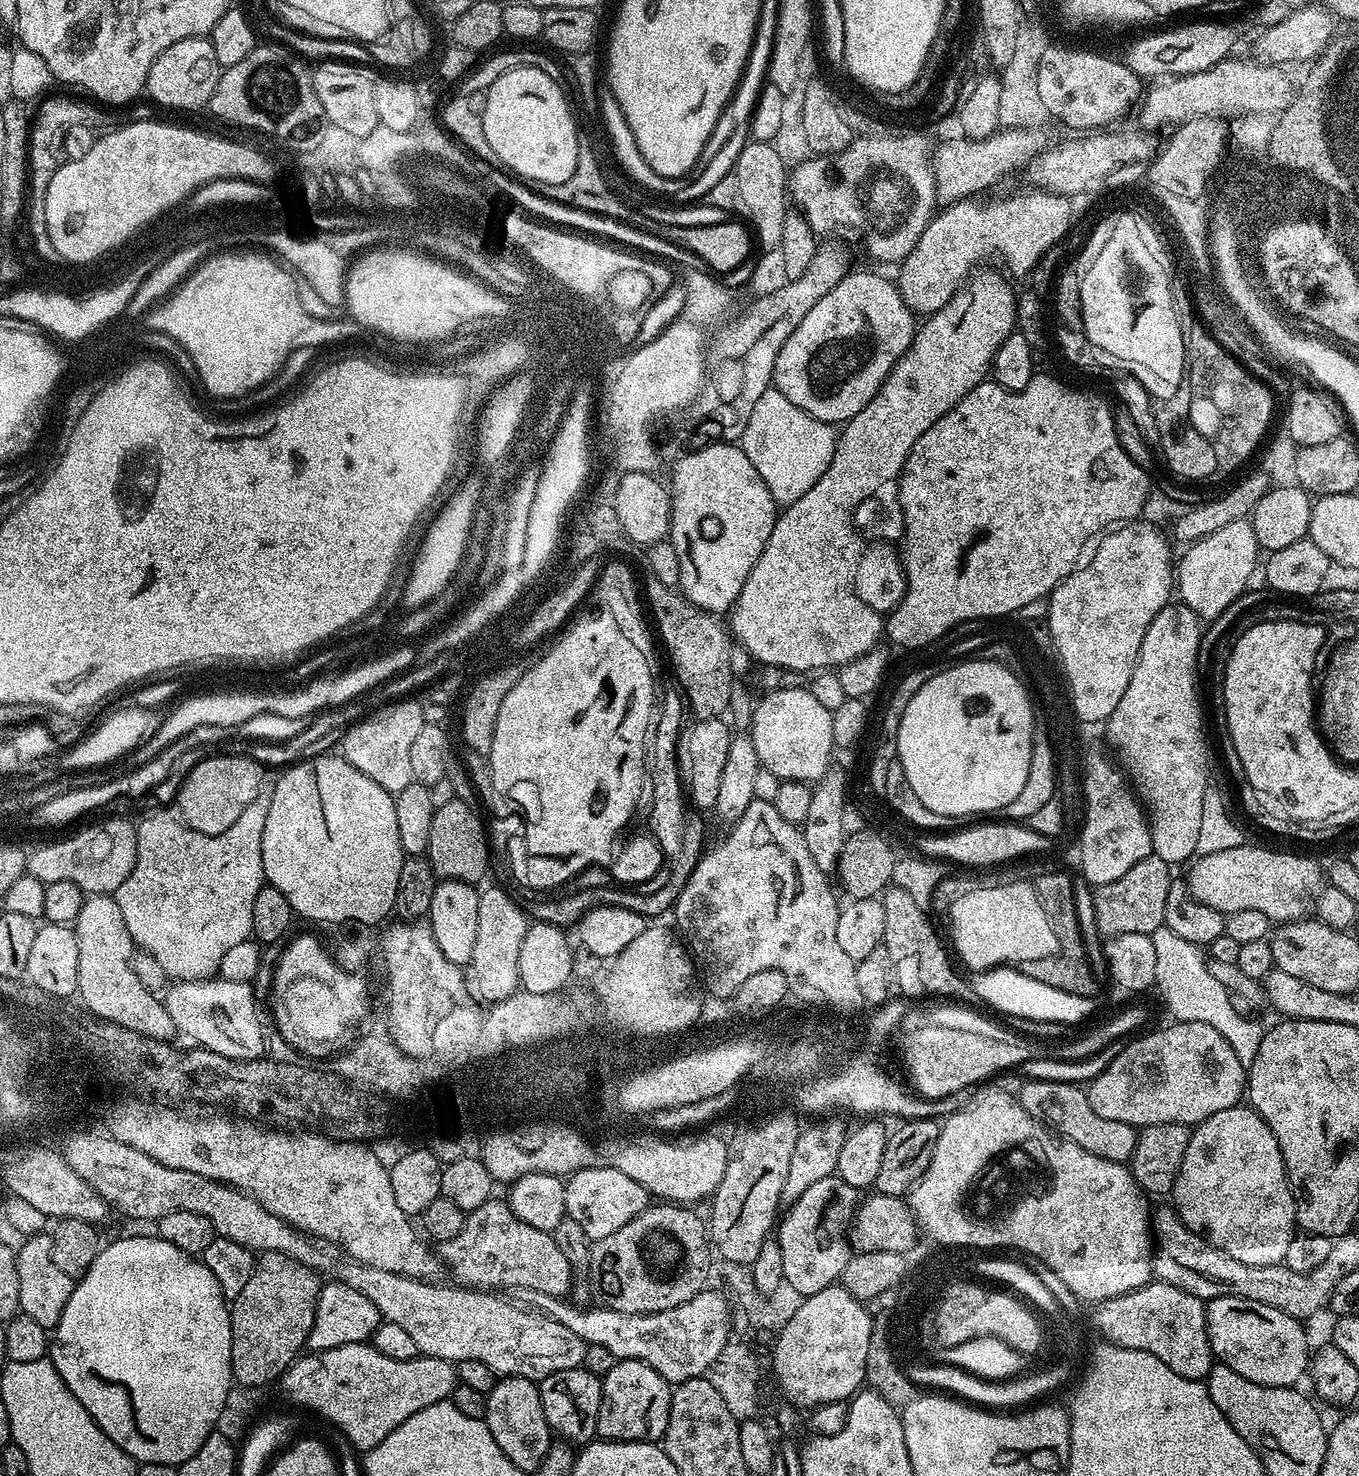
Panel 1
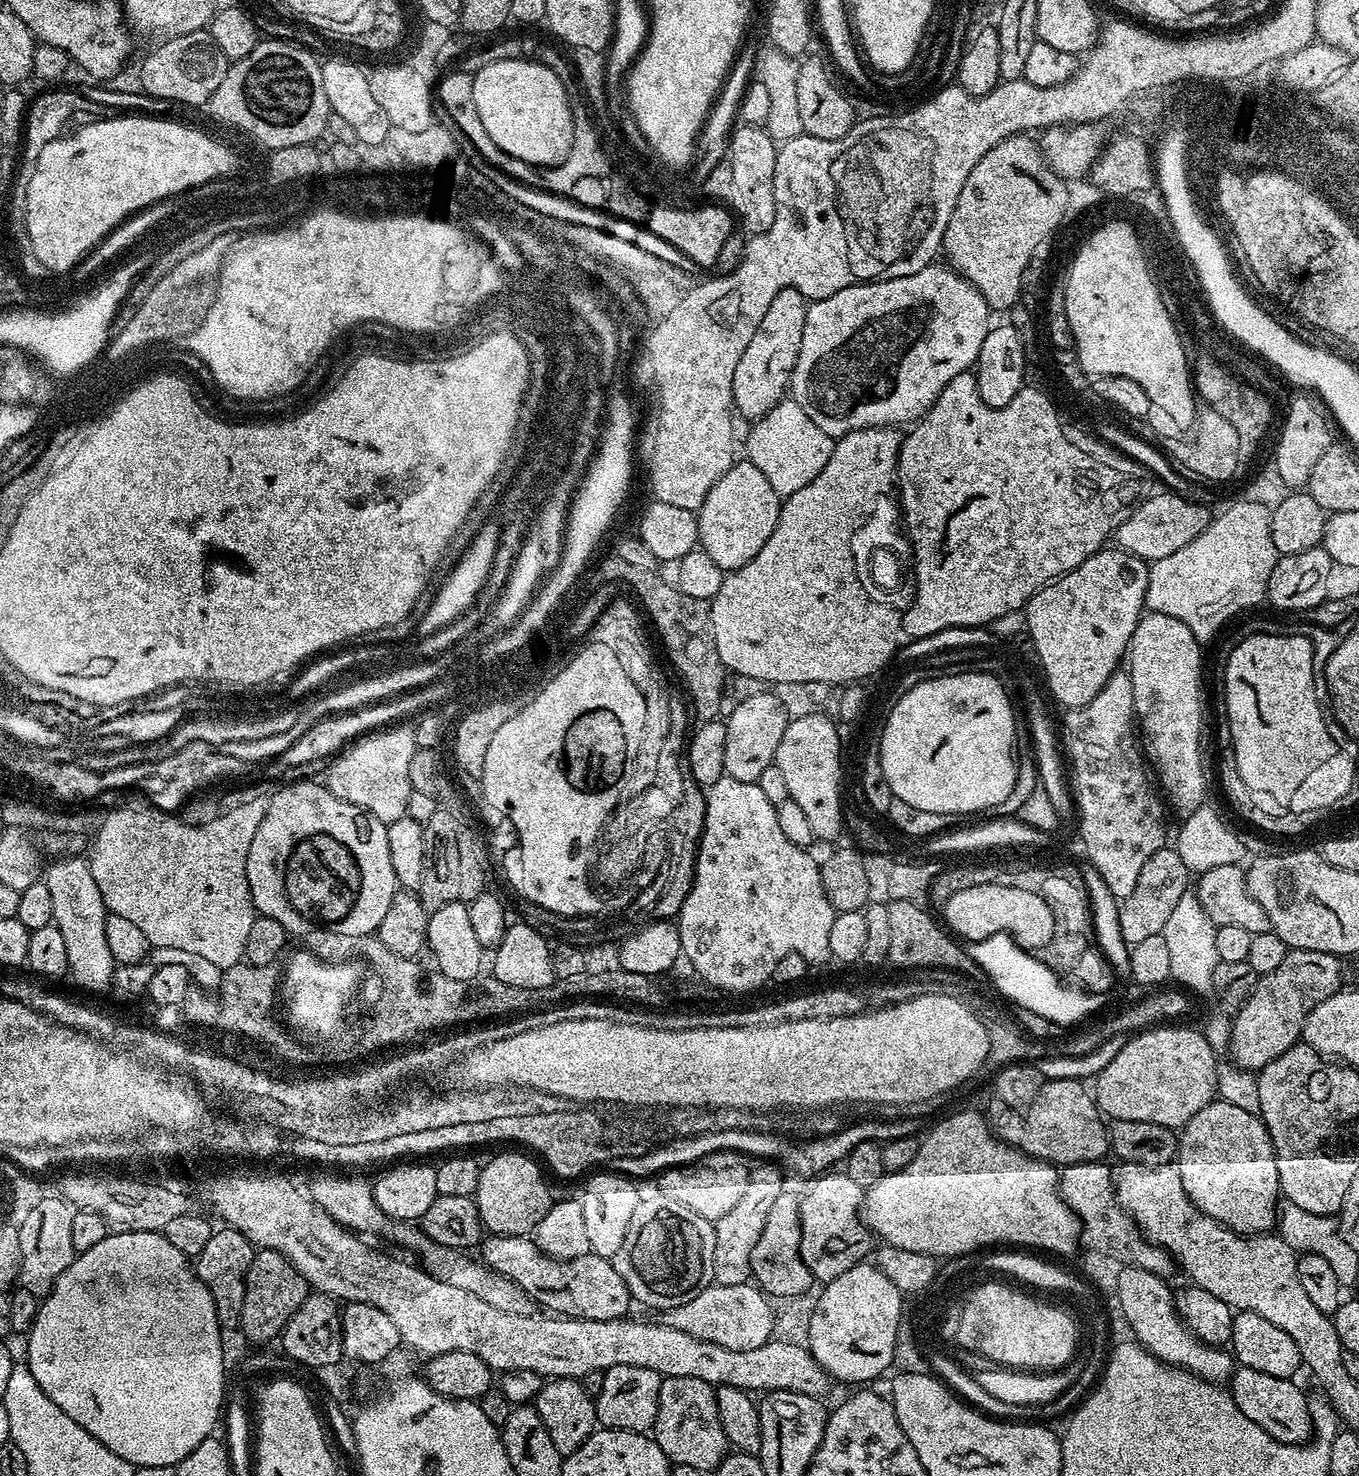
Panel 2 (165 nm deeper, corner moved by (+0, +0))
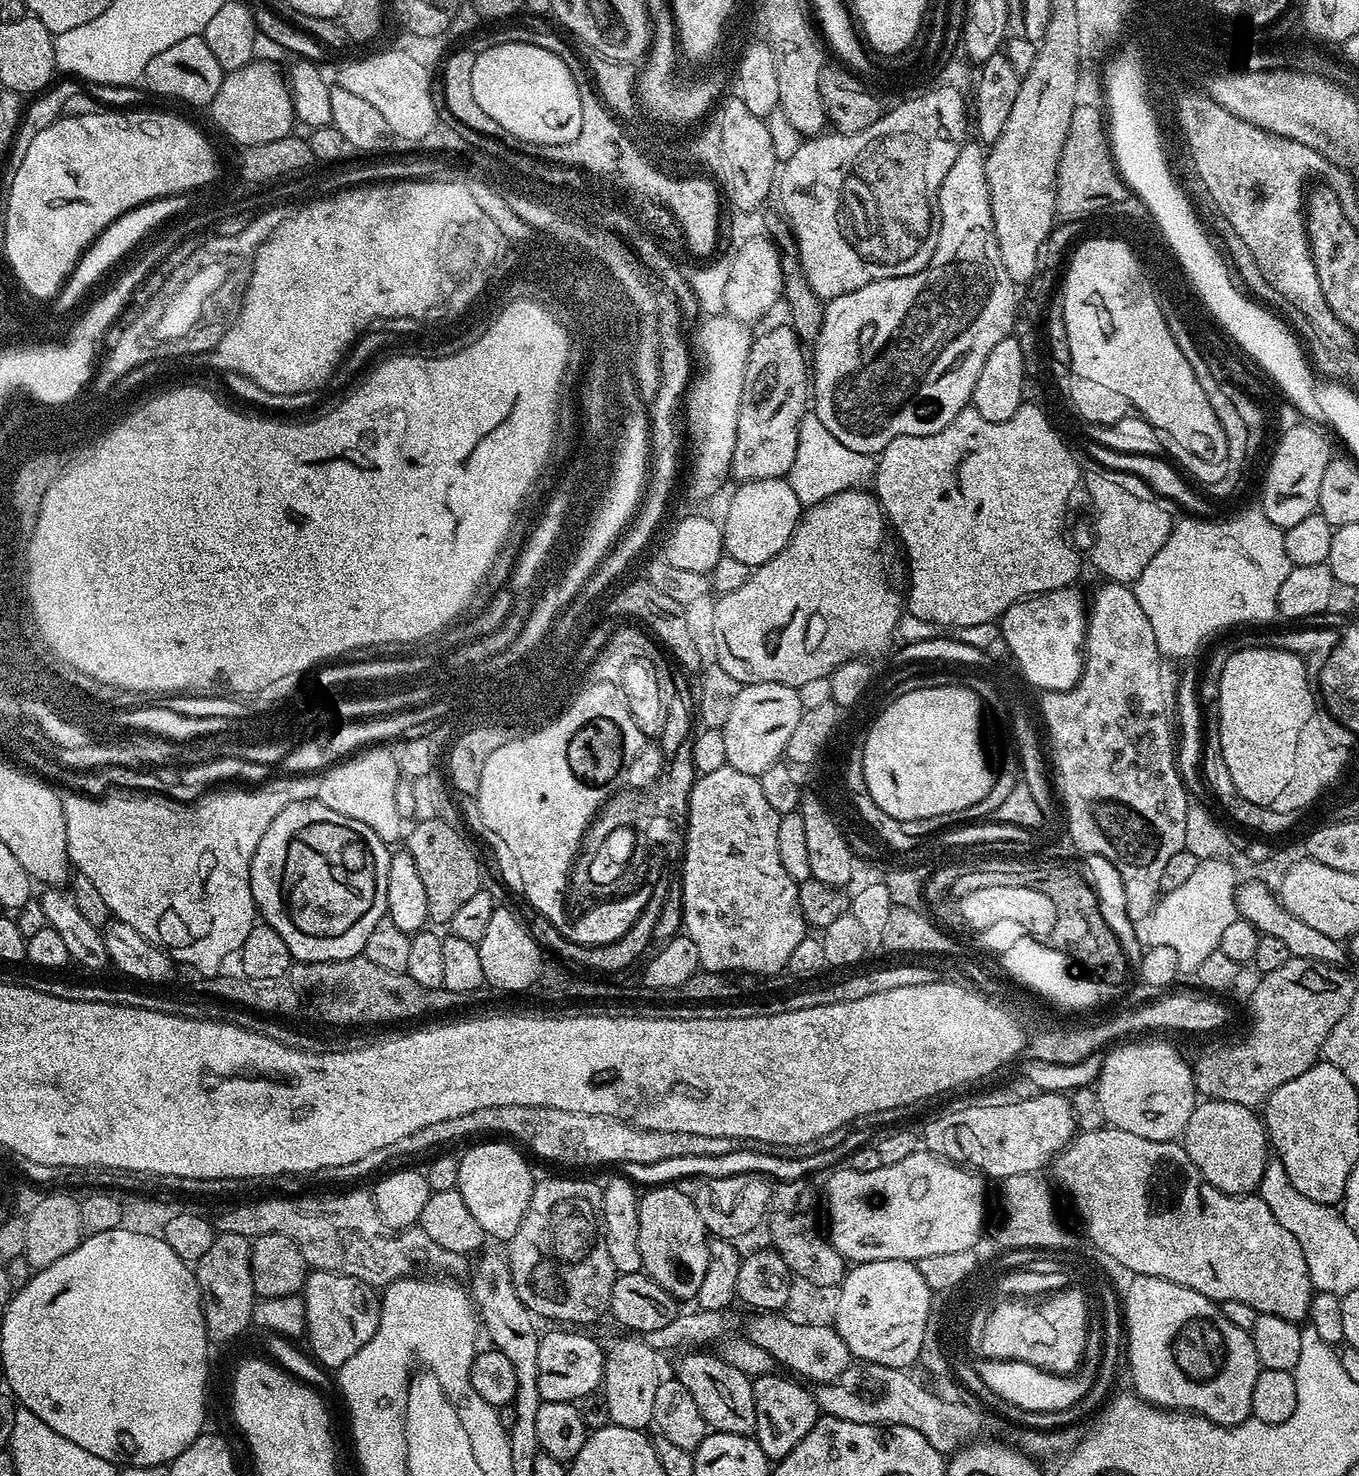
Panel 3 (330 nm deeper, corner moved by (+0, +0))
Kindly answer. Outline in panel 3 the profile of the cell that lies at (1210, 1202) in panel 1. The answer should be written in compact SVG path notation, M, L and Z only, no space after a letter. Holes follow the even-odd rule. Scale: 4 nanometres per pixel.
M1221 1100L1197 1103L1182 1133L1186 1154L1219 1192L1231 1196L1255 1193L1270 1155L1270 1141L1264 1121L1253 1109ZM1256 1115L1256 1116L1255 1116Z

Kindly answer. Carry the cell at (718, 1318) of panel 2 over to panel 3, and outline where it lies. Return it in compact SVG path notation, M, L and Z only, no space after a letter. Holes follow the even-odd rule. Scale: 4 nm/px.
M760 1312L753 1316L756 1317L748 1324L746 1339L754 1342L754 1346L762 1346L762 1350L769 1352L777 1365L785 1364L789 1368L789 1370L787 1369L789 1373L795 1374L805 1381L812 1380L813 1385L831 1384L843 1377L840 1375L843 1374L844 1367L850 1363L850 1357L848 1347L836 1333L835 1327L796 1325L788 1320L787 1315L776 1312Z

